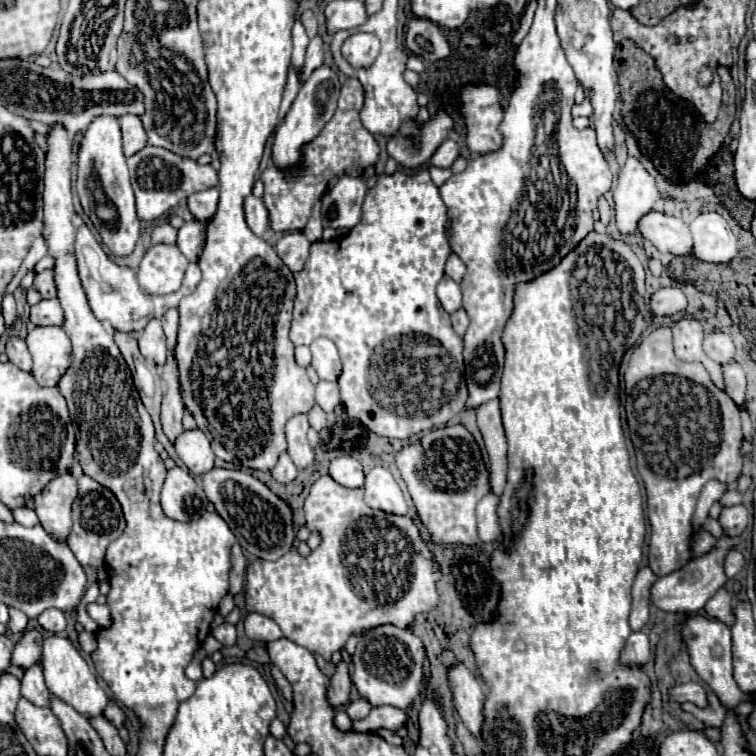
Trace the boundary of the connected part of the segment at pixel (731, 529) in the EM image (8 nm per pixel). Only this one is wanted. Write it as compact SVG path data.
M742 503L732 505L732 507L724 507L722 515L720 515L720 523L724 527L724 533L740 535L748 525L748 509Z

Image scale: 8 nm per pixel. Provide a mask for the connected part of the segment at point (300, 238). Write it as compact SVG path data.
M290 231L278 239L274 249L276 249L276 255L284 261L284 265L292 273L298 273L304 267L304 261L308 257L310 241L304 237L302 231Z

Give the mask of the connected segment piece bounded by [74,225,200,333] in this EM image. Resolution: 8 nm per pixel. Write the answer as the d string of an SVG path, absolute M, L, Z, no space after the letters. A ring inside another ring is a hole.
M82 225L76 233L76 243L74 243L74 255L76 255L76 263L78 263L78 275L82 281L82 287L86 291L88 297L88 305L92 309L92 313L96 315L98 321L110 325L114 331L122 331L122 333L132 333L132 331L142 331L144 325L156 317L162 319L164 313L172 307L178 307L180 299L194 293L196 285L200 283L200 267L198 263L190 263L184 283L176 293L170 295L146 295L136 279L136 273L132 267L128 265L118 265L114 263L104 249L100 247L100 243L94 239L94 235L90 233L90 229L86 225Z

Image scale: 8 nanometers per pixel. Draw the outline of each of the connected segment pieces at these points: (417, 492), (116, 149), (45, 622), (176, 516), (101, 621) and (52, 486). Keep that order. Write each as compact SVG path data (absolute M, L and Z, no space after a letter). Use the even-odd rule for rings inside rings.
M452 425L452 427L428 431L420 441L410 443L396 453L396 467L414 501L418 519L422 521L422 525L428 529L428 533L432 537L432 543L436 543L436 545L458 545L458 543L460 545L480 545L478 529L476 529L478 521L476 521L474 509L476 509L476 503L492 491L492 487L490 487L488 469L482 461L480 449L466 427Z
M114 115L94 117L80 139L78 151L78 179L76 191L84 213L100 233L104 245L118 257L134 251L140 237L140 219L134 209L134 193L130 185L126 157L122 153L122 131L120 121Z
M46 609L42 613L42 627L48 633L62 633L66 629L64 613L60 613L60 609Z
M172 467L162 487L162 511L174 521L198 521L206 513L208 499L194 477L182 467Z
M90 603L86 607L88 615L98 623L98 627L110 627L112 625L112 615L108 605L100 605L100 603Z
M64 471L56 475L44 489L34 497L34 509L48 533L54 537L60 537L60 541L66 541L72 519L70 519L70 507L78 495L78 483L72 477L70 471Z

